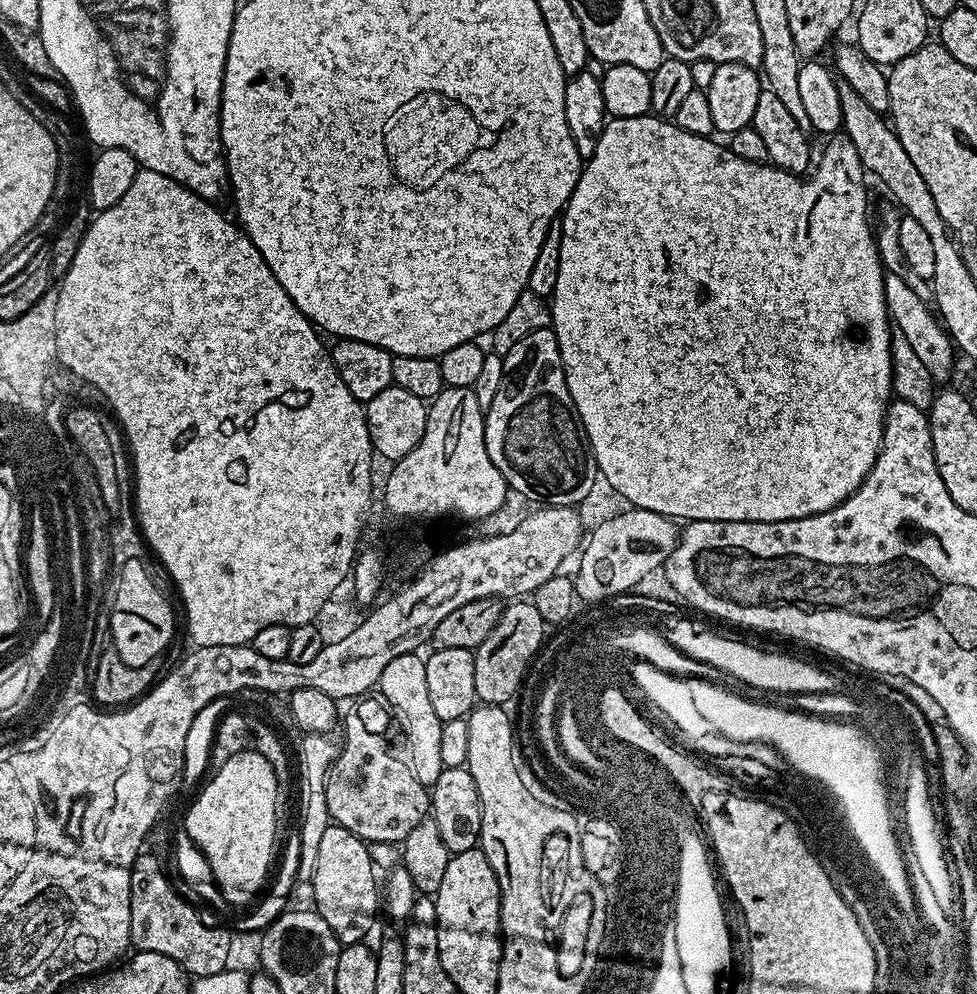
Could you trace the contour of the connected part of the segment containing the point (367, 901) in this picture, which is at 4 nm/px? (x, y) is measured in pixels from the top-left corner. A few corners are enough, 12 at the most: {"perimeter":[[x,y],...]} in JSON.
{"perimeter":[[329,826],[310,869],[315,911],[341,945],[378,912],[369,845]]}

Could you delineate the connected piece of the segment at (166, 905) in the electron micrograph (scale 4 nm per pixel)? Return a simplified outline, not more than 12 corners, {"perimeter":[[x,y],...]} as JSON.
{"perimeter":[[156,856],[130,874],[130,941],[189,977],[225,971],[232,936],[172,889]]}

